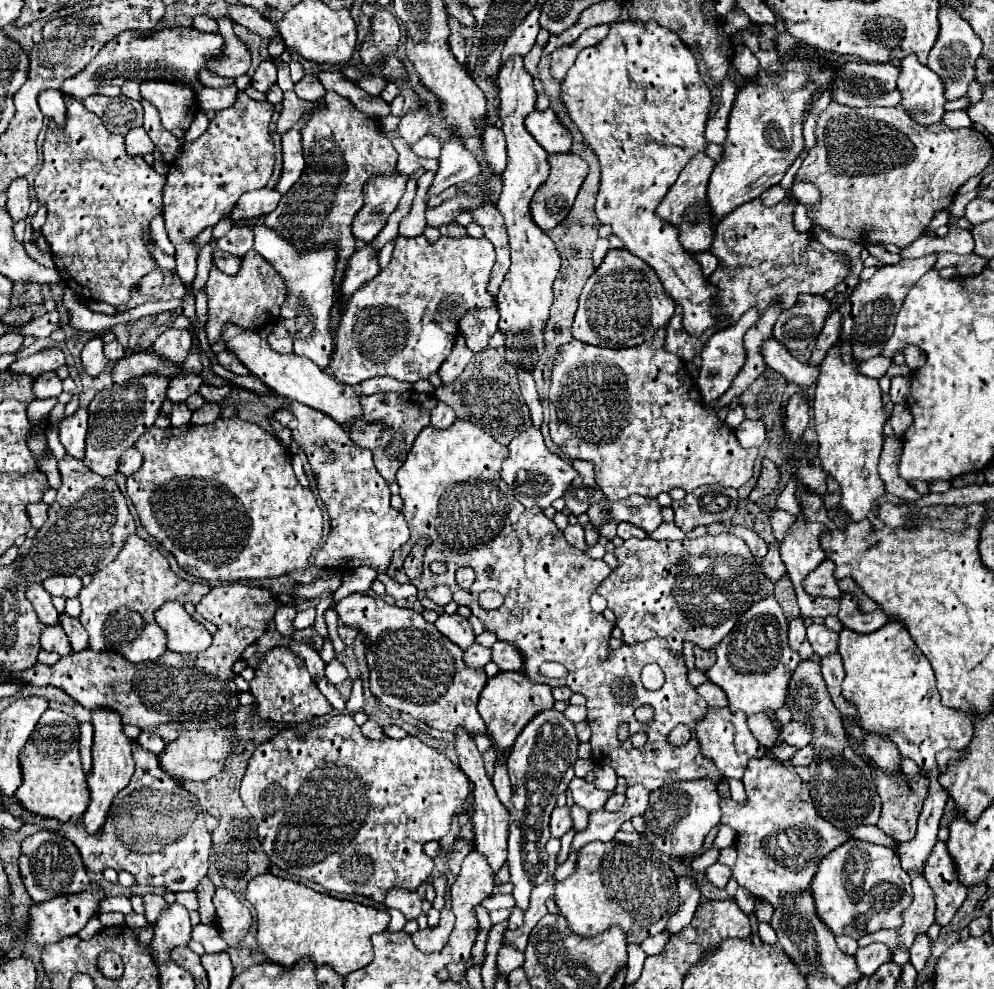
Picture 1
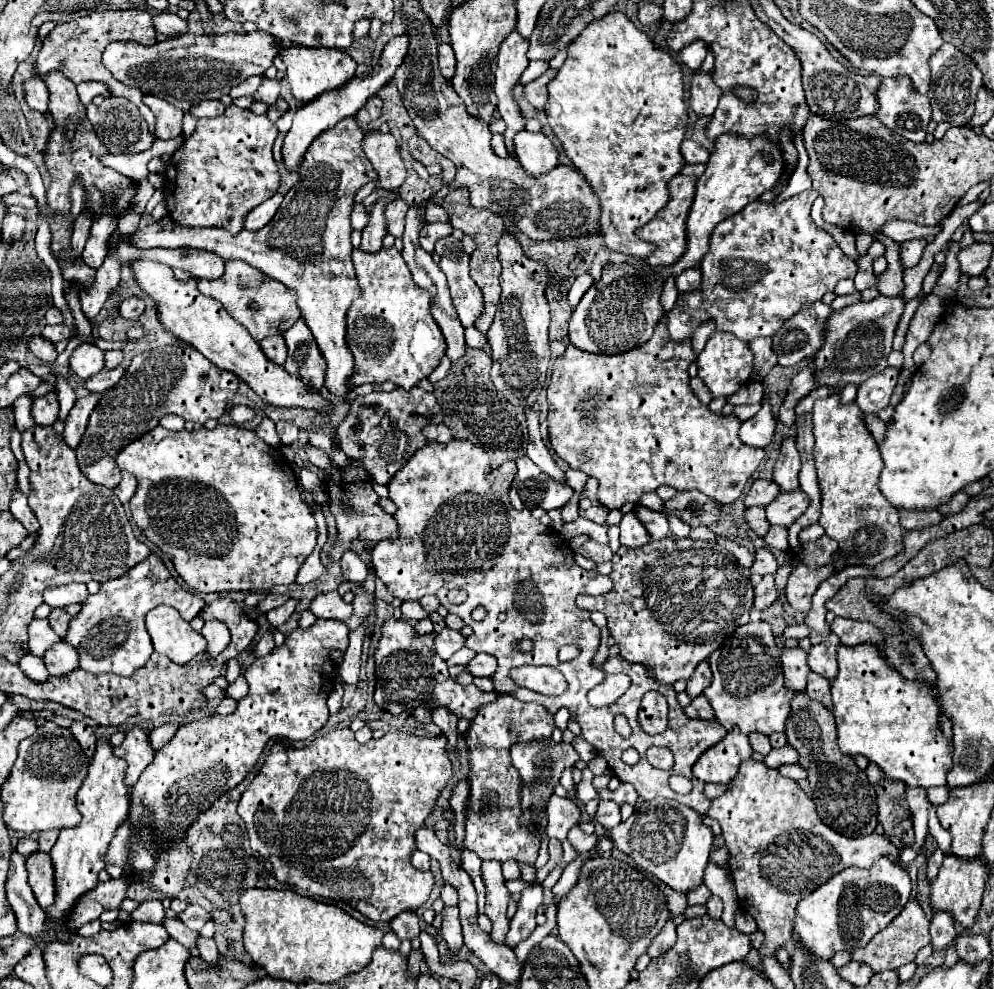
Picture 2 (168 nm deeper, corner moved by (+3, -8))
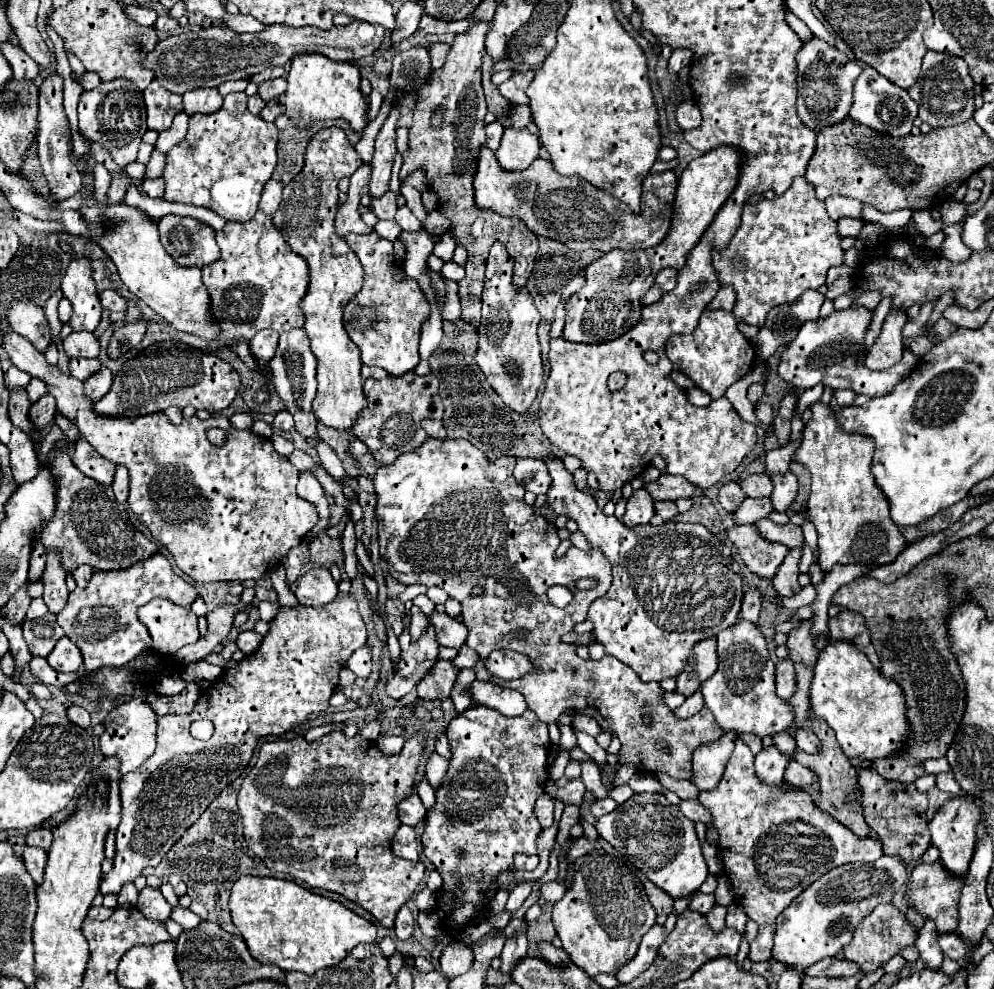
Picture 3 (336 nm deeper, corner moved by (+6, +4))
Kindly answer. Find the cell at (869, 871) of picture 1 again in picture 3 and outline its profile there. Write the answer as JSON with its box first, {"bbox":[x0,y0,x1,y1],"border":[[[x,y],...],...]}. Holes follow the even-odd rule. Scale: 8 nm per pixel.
{"bbox":[771,856,907,970],"border":[[[881,856],[871,864],[847,864],[827,872],[779,914],[771,958],[785,968],[799,966],[805,970],[823,958],[837,956],[849,944],[855,924],[871,914],[875,906],[891,902],[905,882],[907,870],[895,856]]]}

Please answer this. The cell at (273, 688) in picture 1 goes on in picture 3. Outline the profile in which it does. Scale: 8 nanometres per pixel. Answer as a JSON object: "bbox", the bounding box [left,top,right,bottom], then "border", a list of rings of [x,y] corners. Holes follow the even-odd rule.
{"bbox":[101,592,367,894],"border":[[[339,592],[337,598],[335,598],[333,602],[323,604],[323,606],[313,606],[313,608],[309,608],[309,606],[293,606],[293,608],[291,608],[291,606],[281,606],[279,612],[277,612],[277,616],[269,622],[269,630],[267,630],[267,634],[263,636],[261,646],[259,646],[253,654],[247,654],[241,662],[237,662],[237,664],[235,664],[235,662],[229,662],[229,664],[223,668],[223,674],[221,674],[207,690],[203,688],[203,690],[199,692],[199,700],[197,700],[197,704],[193,706],[193,710],[191,710],[189,714],[185,714],[185,716],[163,716],[163,718],[159,718],[159,722],[157,722],[157,724],[159,724],[159,726],[157,726],[157,748],[155,748],[153,756],[151,756],[149,760],[145,760],[145,762],[141,764],[141,768],[137,768],[135,772],[129,772],[129,774],[121,776],[121,782],[119,782],[119,788],[121,788],[121,822],[119,822],[119,826],[117,826],[117,838],[115,838],[115,862],[113,862],[113,870],[111,870],[109,874],[103,874],[103,878],[101,878],[101,894],[119,894],[121,886],[127,884],[127,882],[133,882],[133,880],[141,874],[141,870],[143,870],[145,866],[157,866],[157,864],[161,862],[161,858],[171,850],[171,846],[185,834],[185,830],[187,830],[187,828],[207,810],[207,806],[219,796],[219,792],[221,792],[225,786],[229,786],[229,784],[247,768],[247,764],[249,764],[249,760],[251,760],[251,756],[253,756],[253,750],[255,750],[259,738],[269,736],[269,734],[281,736],[281,734],[289,732],[291,728],[295,728],[297,724],[307,722],[309,714],[317,714],[317,712],[327,710],[327,708],[329,708],[329,698],[333,696],[333,692],[335,692],[335,688],[337,688],[337,684],[339,684],[339,672],[341,672],[341,668],[347,664],[349,656],[351,656],[357,648],[361,648],[365,642],[367,642],[365,622],[361,620],[361,614],[359,614],[359,608],[357,608],[357,600],[355,600],[351,594],[347,594],[347,592]],[[199,718],[209,718],[209,720],[215,724],[215,734],[213,734],[211,740],[207,740],[207,742],[201,742],[201,740],[197,740],[197,738],[193,738],[193,736],[189,734],[191,722],[193,722],[193,720],[199,720]]]}

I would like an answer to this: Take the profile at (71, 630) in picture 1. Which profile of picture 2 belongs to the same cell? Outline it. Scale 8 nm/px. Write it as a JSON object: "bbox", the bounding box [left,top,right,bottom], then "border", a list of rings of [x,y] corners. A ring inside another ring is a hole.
{"bbox":[48,608,70,640],"border":[[[64,608],[52,610],[50,616],[48,616],[48,620],[50,620],[52,630],[64,640],[64,638],[66,638],[66,632],[68,632],[68,624],[70,624],[70,616],[66,614],[66,610],[64,610]]]}

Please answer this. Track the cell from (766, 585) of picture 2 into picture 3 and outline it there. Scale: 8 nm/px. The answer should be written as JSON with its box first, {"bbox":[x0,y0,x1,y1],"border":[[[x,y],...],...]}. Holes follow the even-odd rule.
{"bbox":[739,590,761,624],"border":[[[747,590],[745,596],[743,596],[743,604],[741,604],[741,610],[739,610],[739,620],[749,620],[753,624],[757,624],[757,618],[759,618],[759,610],[761,610],[761,596],[759,596],[759,590]]]}

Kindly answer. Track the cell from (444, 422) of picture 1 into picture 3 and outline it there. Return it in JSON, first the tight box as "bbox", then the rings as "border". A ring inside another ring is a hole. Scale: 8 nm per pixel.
{"bbox":[421,418,445,438],"border":[[[427,418],[421,422],[421,426],[427,432],[427,436],[431,436],[431,438],[445,438],[445,428],[443,428],[441,420],[429,420]]]}

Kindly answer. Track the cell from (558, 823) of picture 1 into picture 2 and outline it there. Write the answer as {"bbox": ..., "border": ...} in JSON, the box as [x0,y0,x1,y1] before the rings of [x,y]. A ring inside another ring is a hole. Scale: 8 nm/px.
{"bbox":[546,794,580,842],"border":[[[554,794],[550,798],[548,806],[546,806],[546,816],[548,816],[546,834],[550,838],[558,838],[562,842],[562,840],[566,840],[568,830],[578,824],[578,820],[580,820],[580,808],[572,800],[558,798]]]}

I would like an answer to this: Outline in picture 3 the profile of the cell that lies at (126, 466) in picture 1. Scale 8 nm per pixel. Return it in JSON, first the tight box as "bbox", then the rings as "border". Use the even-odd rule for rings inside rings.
{"bbox":[111,466,129,502],"border":[[[117,466],[115,480],[113,480],[113,486],[111,488],[113,488],[115,498],[119,502],[127,502],[127,496],[129,496],[129,472],[127,472],[127,468]]]}

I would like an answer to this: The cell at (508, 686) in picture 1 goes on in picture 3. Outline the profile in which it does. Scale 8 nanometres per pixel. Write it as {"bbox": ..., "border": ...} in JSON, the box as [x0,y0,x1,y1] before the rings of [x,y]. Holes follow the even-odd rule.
{"bbox":[421,706,551,934],"border":[[[473,706],[455,716],[447,726],[447,738],[451,748],[449,770],[435,792],[435,806],[427,810],[421,844],[423,854],[443,876],[441,892],[451,894],[453,902],[437,904],[427,912],[439,916],[441,928],[445,928],[447,934],[457,934],[453,926],[447,926],[447,922],[451,922],[453,910],[461,908],[463,904],[473,904],[477,910],[485,910],[499,890],[499,876],[515,868],[513,856],[537,854],[535,840],[541,832],[541,826],[533,814],[533,804],[543,794],[543,786],[547,780],[547,754],[551,740],[547,724],[539,722],[535,712],[525,710],[525,714],[521,714],[519,718],[507,718],[487,706]]]}

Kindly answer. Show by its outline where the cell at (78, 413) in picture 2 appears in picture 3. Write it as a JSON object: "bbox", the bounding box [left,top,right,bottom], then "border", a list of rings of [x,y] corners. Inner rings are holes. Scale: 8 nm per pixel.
{"bbox":[85,366,113,400],"border":[[[101,366],[95,374],[91,374],[87,380],[85,380],[85,394],[91,398],[91,400],[99,400],[107,394],[107,390],[111,388],[111,382],[113,382],[113,374],[109,368]]]}

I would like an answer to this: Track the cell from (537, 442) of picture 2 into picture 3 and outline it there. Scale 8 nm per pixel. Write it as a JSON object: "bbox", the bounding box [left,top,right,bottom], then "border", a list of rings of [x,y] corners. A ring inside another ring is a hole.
{"bbox":[535,460,743,682],"border":[[[549,460],[547,468],[553,482],[547,490],[545,504],[535,506],[535,514],[543,516],[549,522],[555,522],[559,516],[575,520],[587,542],[593,548],[603,550],[613,566],[613,584],[609,592],[603,598],[595,600],[587,612],[587,620],[593,622],[595,642],[605,646],[605,654],[615,656],[623,664],[631,666],[643,682],[675,678],[683,670],[683,664],[687,664],[691,648],[699,640],[717,636],[717,632],[737,622],[743,600],[743,578],[731,570],[731,552],[715,534],[711,534],[701,524],[665,522],[659,526],[647,524],[627,528],[615,516],[605,516],[589,492],[581,492],[575,488],[573,474],[567,472],[561,460]]]}

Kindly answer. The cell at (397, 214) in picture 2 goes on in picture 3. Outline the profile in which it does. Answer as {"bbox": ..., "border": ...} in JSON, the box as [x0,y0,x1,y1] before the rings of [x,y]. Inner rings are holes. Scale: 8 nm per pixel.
{"bbox":[371,192,397,220],"border":[[[385,192],[379,198],[371,200],[371,212],[379,218],[379,220],[393,220],[395,212],[397,212],[397,204],[395,204],[395,194],[393,192]]]}

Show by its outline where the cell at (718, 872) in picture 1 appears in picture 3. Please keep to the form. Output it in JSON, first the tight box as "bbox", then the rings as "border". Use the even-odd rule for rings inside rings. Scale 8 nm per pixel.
{"bbox":[705,906,727,932],"border":[[[713,906],[713,910],[705,916],[713,932],[721,932],[723,930],[723,926],[725,926],[725,914],[727,914],[727,910],[723,906]]]}

